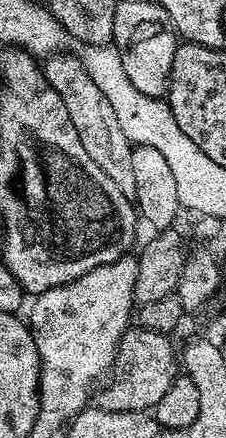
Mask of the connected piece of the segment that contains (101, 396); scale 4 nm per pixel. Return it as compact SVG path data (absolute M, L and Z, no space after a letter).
M138 324L127 329L119 341L115 363L110 368L109 377L94 391L94 405L105 412L133 412L134 414L154 408L157 400L165 396L169 384L173 384L173 380L177 377L177 370L175 370L177 350L171 347L171 341L168 335L149 332Z

